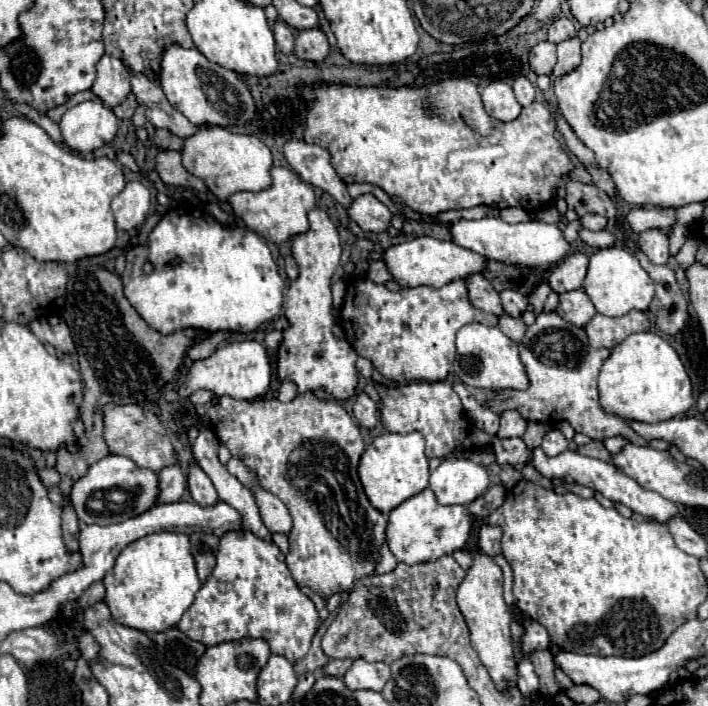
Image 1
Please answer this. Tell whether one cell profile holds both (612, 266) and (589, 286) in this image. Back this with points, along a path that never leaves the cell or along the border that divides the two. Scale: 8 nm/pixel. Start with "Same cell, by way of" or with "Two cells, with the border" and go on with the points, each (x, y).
Same cell, by way of (604, 269)

